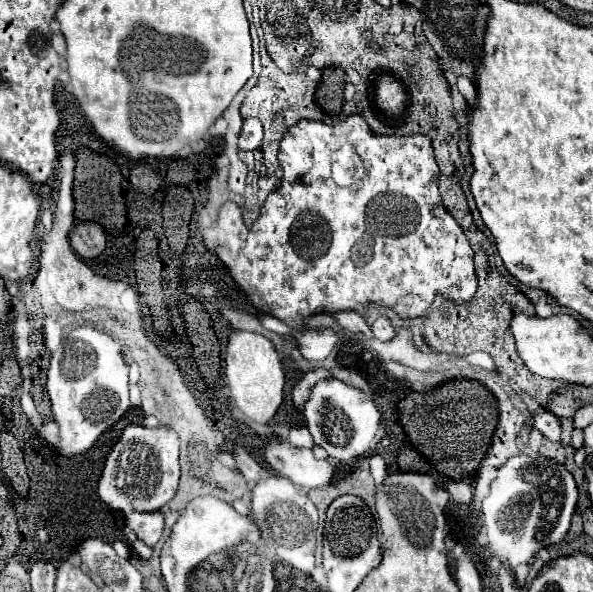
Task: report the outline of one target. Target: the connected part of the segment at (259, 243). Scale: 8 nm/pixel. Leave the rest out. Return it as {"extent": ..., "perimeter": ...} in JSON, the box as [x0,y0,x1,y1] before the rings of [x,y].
{"extent":[206,115,476,327],"perimeter":[[[350,115],[346,121],[338,123],[338,125],[326,125],[320,121],[308,121],[308,119],[300,119],[298,123],[294,123],[294,127],[290,127],[290,131],[286,131],[286,135],[280,141],[280,149],[278,149],[278,161],[282,167],[282,179],[280,179],[280,187],[274,189],[261,208],[258,219],[252,223],[252,227],[244,225],[242,219],[242,249],[232,249],[234,243],[240,245],[240,217],[242,211],[234,201],[226,201],[220,211],[218,217],[212,227],[206,231],[206,246],[210,251],[214,251],[220,261],[226,265],[230,277],[238,283],[238,287],[242,291],[246,291],[246,299],[260,311],[266,315],[272,315],[276,319],[280,319],[282,323],[286,323],[288,327],[300,327],[308,321],[308,317],[316,315],[316,313],[336,313],[336,311],[348,311],[348,309],[360,309],[364,303],[372,301],[372,303],[380,303],[380,305],[388,305],[392,309],[396,309],[396,313],[400,317],[420,317],[432,303],[434,295],[444,295],[444,297],[452,297],[458,303],[468,301],[474,293],[476,293],[476,273],[474,273],[474,263],[472,263],[472,247],[466,239],[466,235],[462,233],[460,225],[452,219],[452,215],[446,213],[446,209],[442,207],[442,197],[438,191],[438,179],[440,179],[440,169],[438,163],[434,159],[432,153],[432,141],[428,135],[424,133],[412,133],[412,135],[376,135],[370,131],[366,119],[360,119],[360,115]]]}

